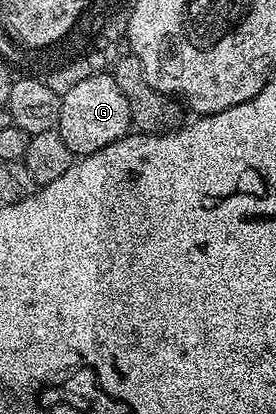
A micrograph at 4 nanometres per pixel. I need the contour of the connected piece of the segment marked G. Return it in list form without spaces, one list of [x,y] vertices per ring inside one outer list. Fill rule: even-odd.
[[[112,74],[88,78],[72,85],[71,89],[61,96],[59,121],[55,130],[74,157],[99,153],[99,149],[130,134],[129,108],[127,97],[123,97],[119,85],[115,85]]]

